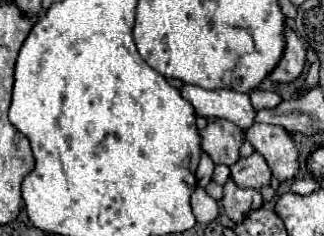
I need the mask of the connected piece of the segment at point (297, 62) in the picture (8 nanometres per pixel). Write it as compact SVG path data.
M286 28L286 50L278 66L272 70L270 78L274 82L288 84L304 72L304 66L306 66L306 48L302 40L290 28Z

